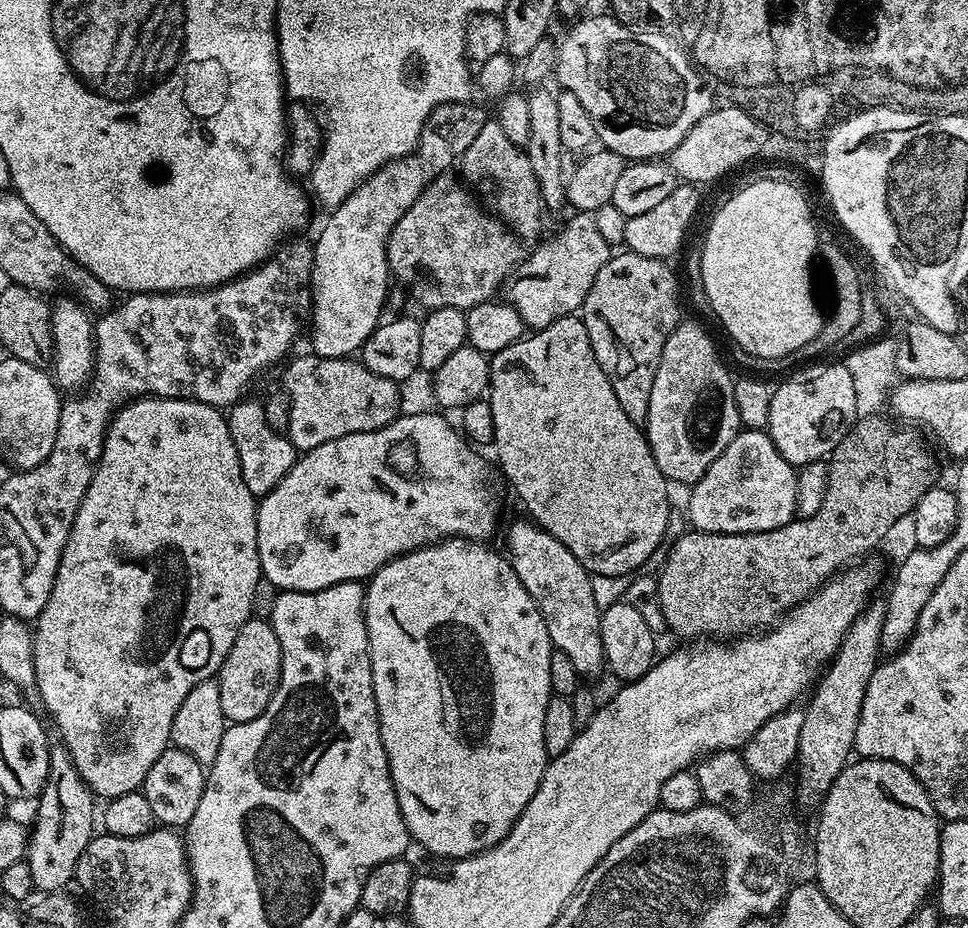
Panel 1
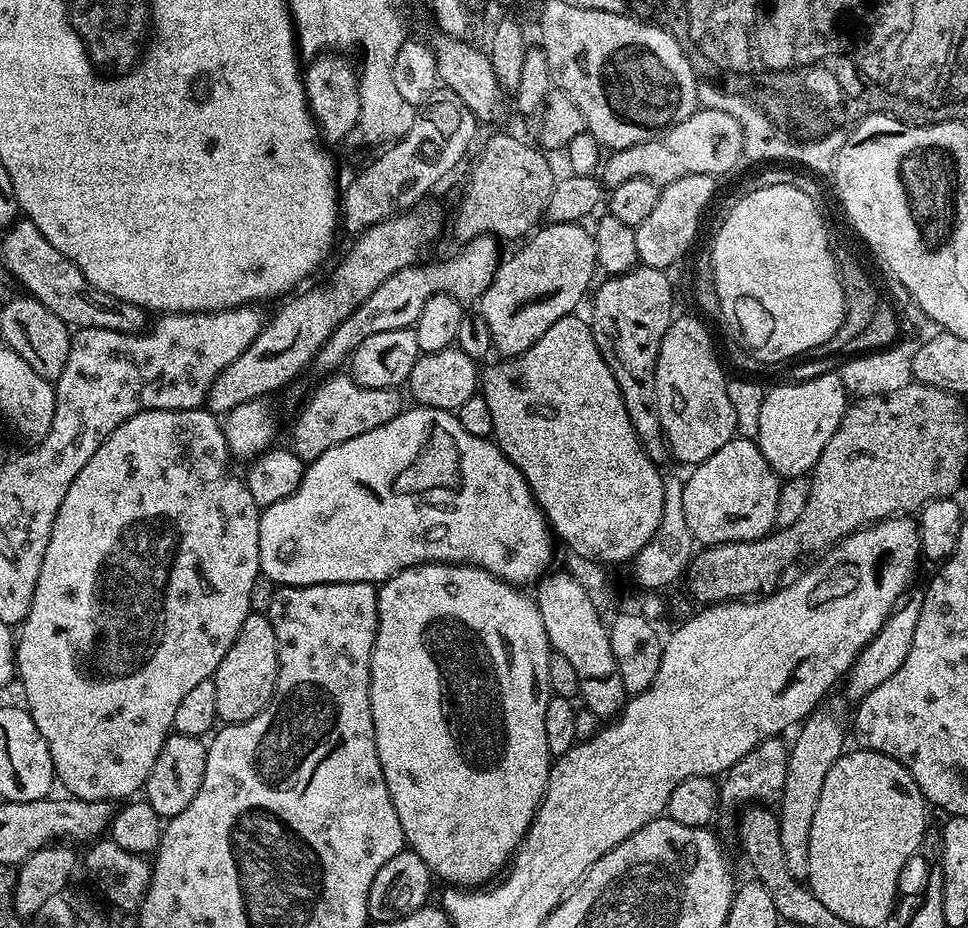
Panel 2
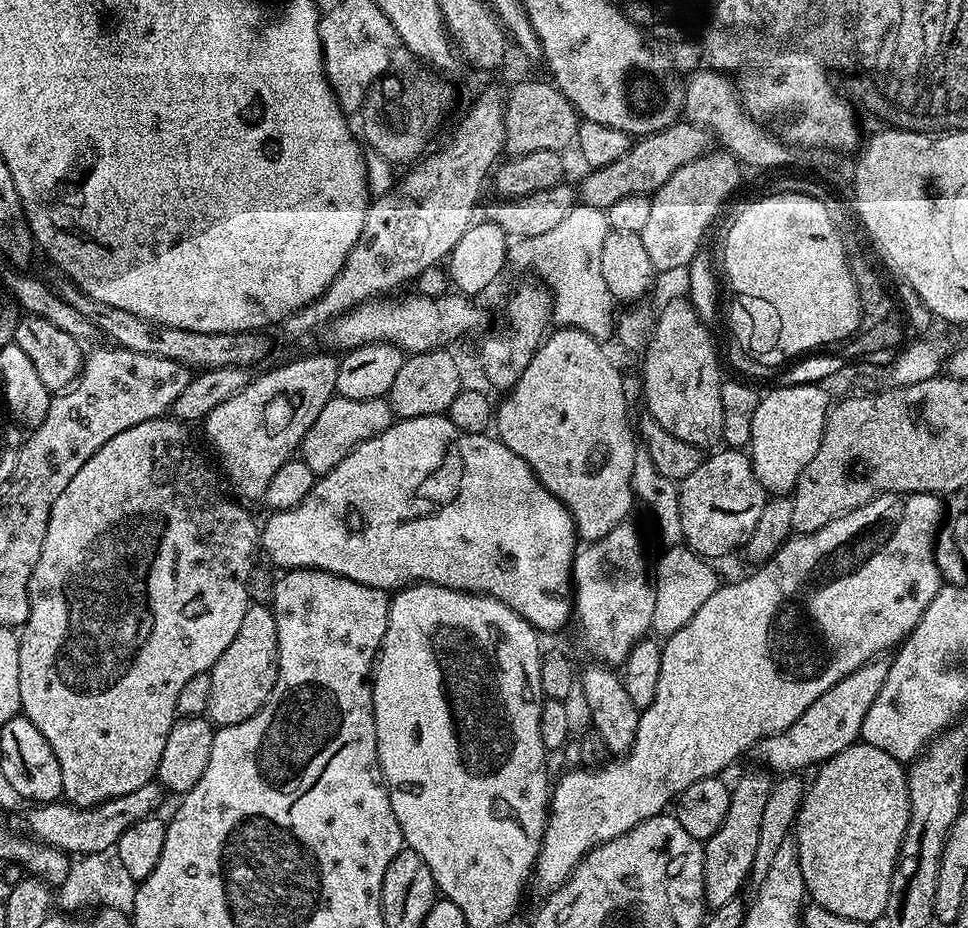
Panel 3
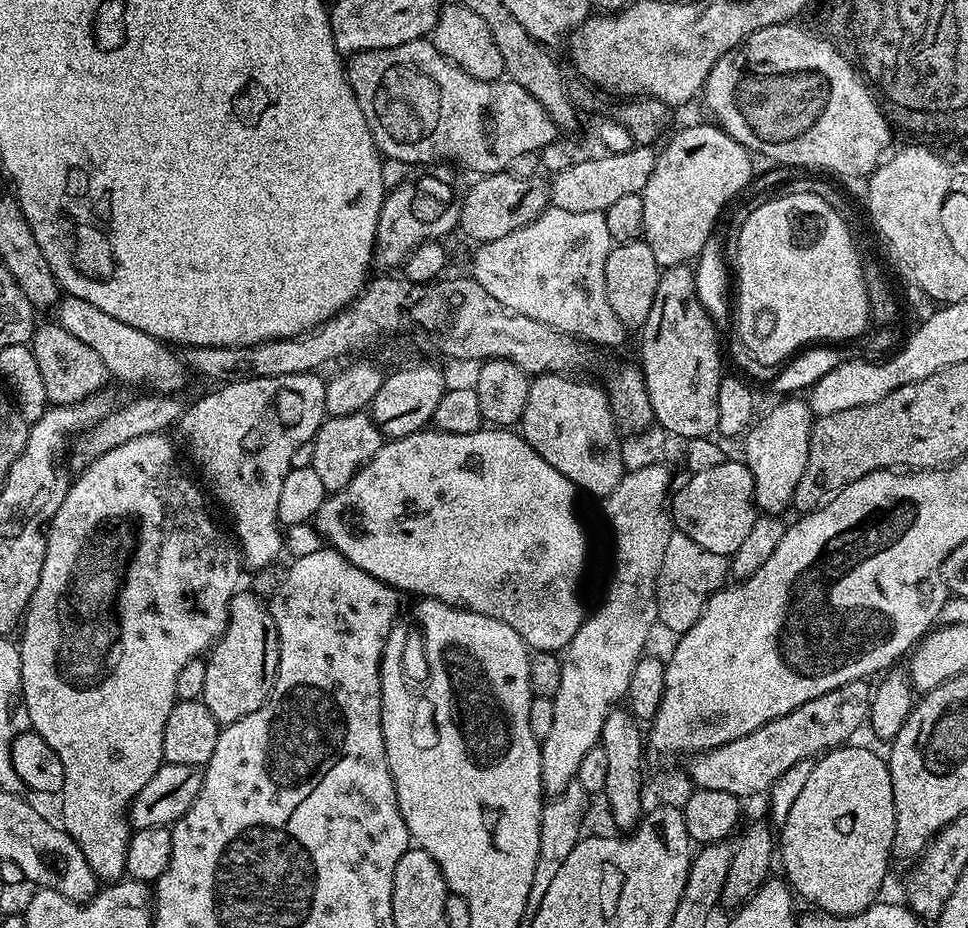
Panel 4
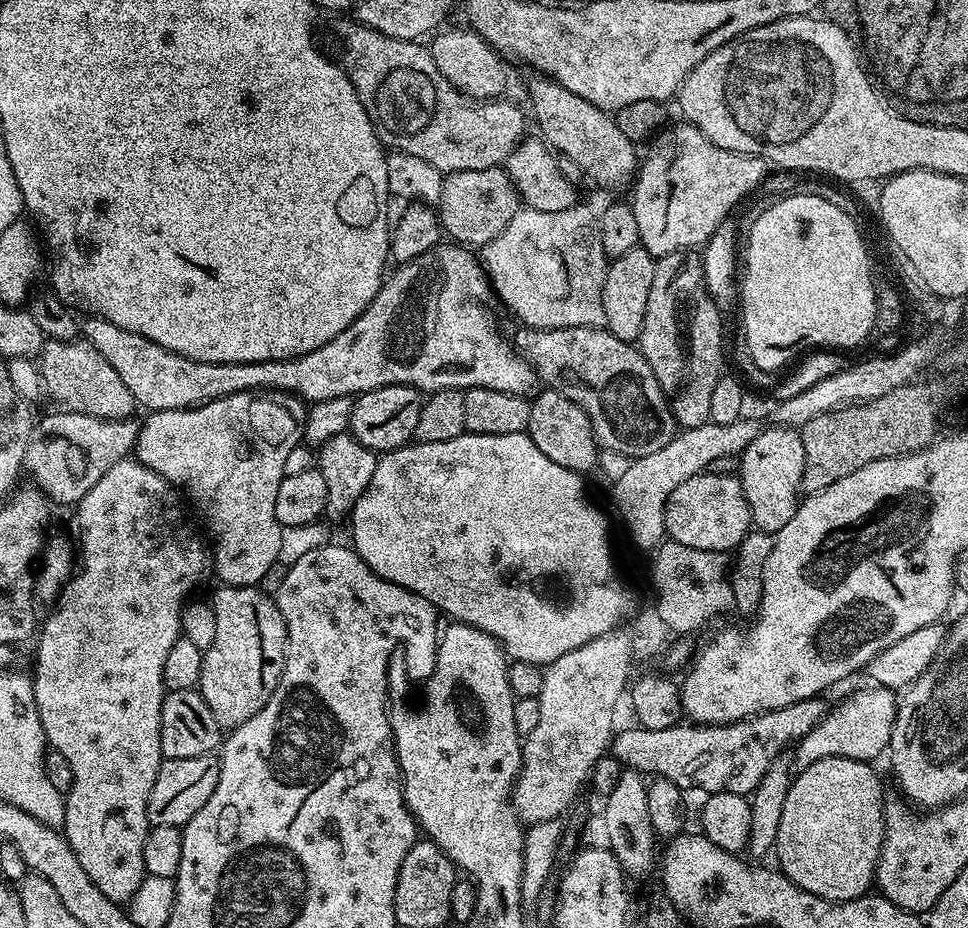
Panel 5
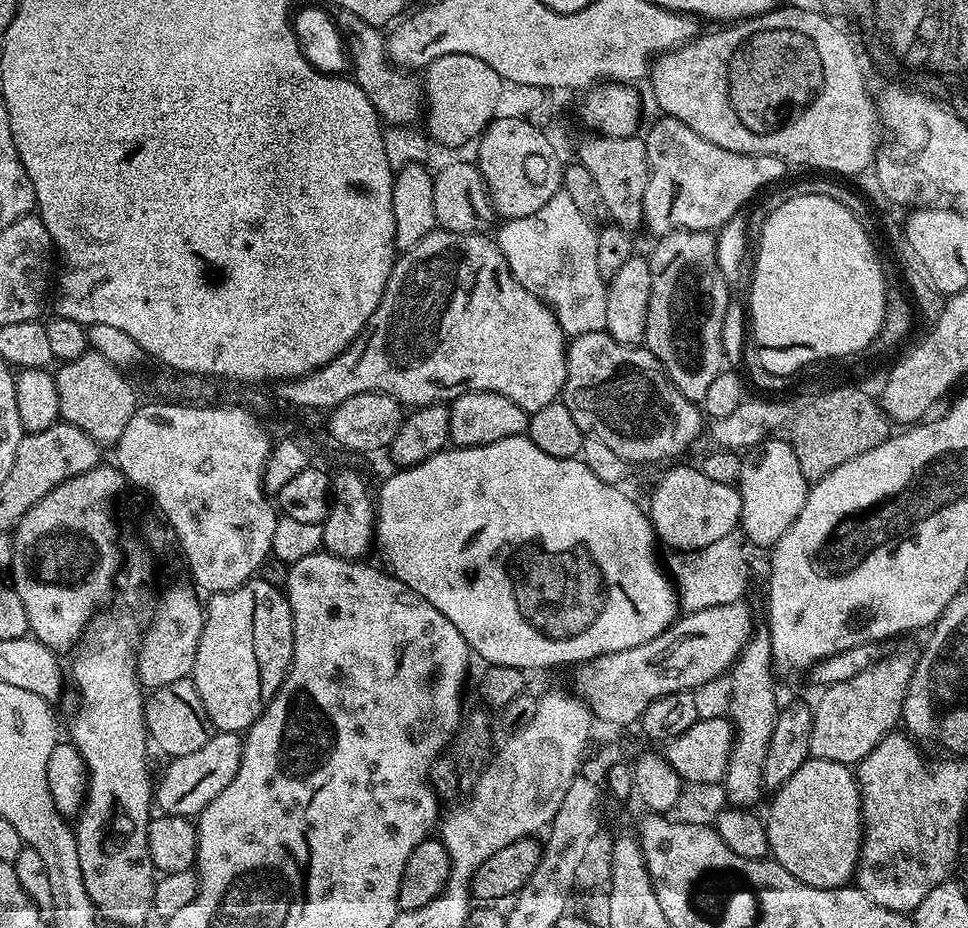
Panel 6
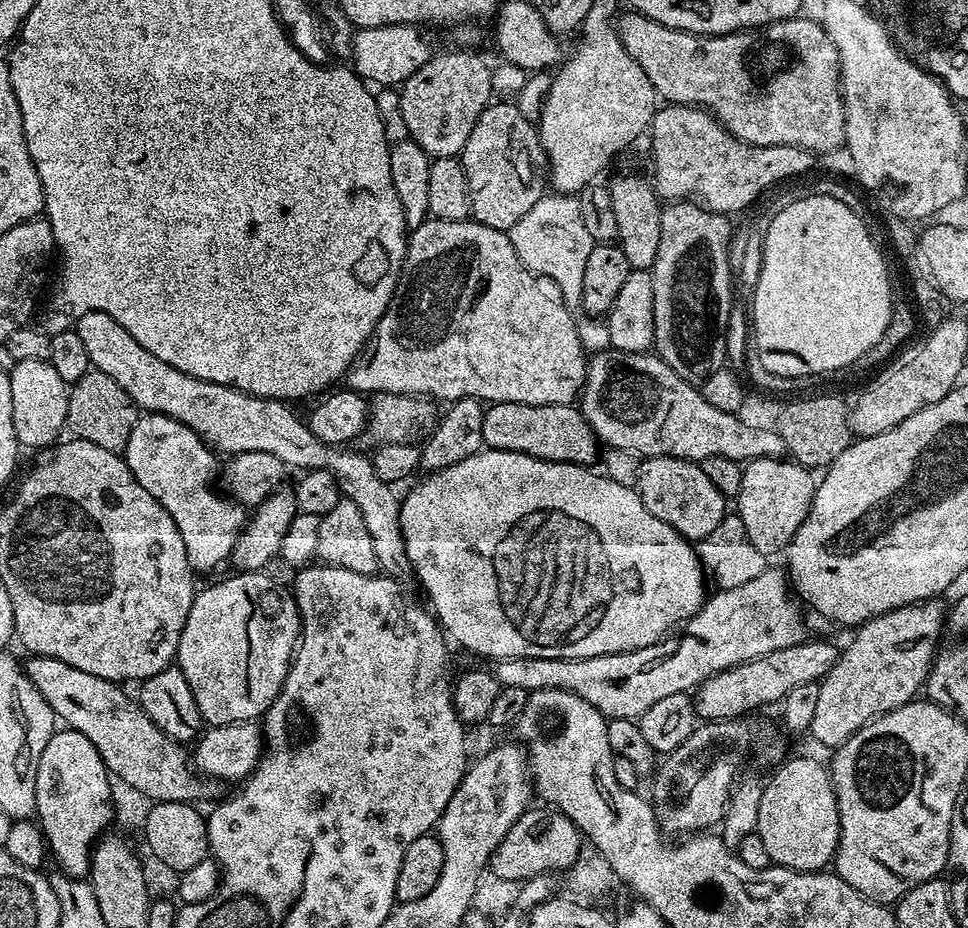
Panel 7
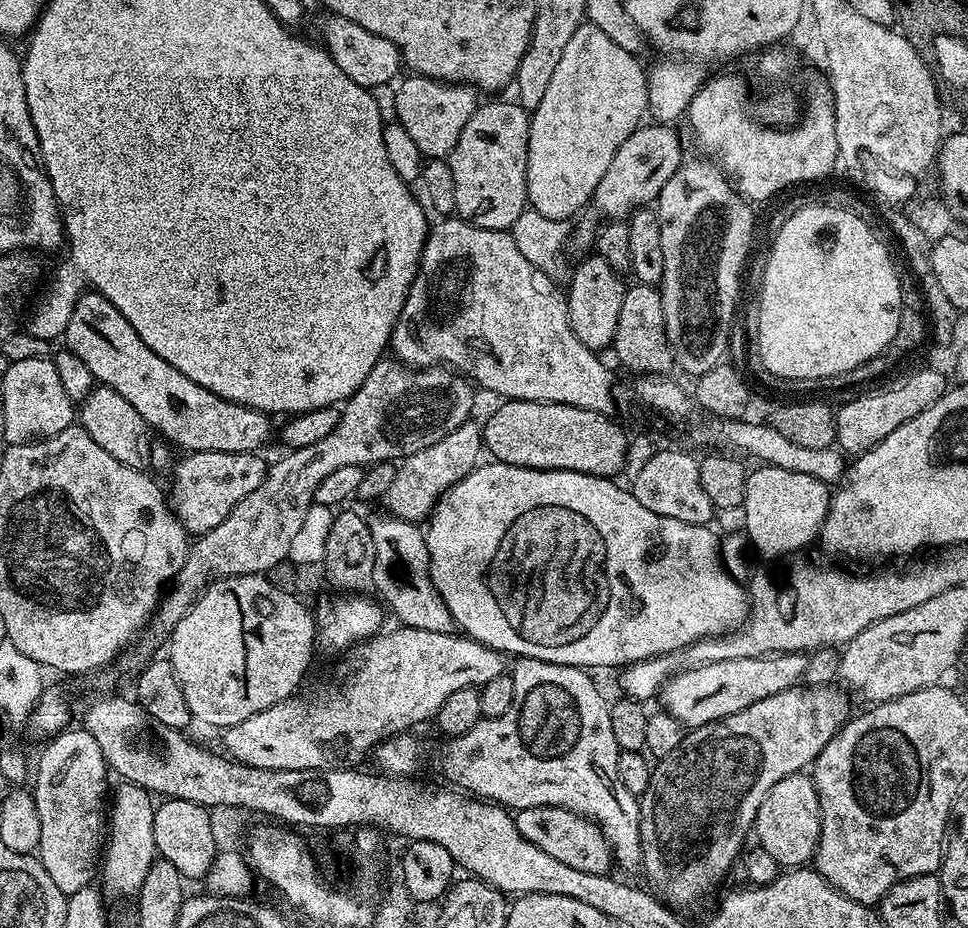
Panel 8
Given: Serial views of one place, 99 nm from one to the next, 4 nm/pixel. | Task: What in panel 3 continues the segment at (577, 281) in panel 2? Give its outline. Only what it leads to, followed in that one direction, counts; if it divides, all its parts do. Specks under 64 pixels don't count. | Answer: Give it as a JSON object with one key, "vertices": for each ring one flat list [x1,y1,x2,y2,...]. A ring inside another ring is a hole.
{"vertices":[[535,283,517,286,516,293,508,300,508,329,501,336,486,337,480,348,480,368,488,379,487,387,497,388,500,394,507,394,518,378,522,378,522,373,540,347,542,337,549,331,553,319,552,293,543,283]]}

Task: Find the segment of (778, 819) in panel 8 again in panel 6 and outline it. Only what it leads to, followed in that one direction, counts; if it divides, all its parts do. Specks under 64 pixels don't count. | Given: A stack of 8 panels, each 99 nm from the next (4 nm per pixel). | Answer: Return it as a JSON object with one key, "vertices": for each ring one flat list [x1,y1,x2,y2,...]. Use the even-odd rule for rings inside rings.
{"vertices":[[810,758,805,764,798,766,798,770,794,770,794,774,790,774,790,778,782,787,775,789,773,796,776,797,773,798,772,805,768,808,768,816,766,815,768,850,771,859,775,860,777,864,781,864,790,874,794,874,794,878,798,878,798,882,802,882,806,886,815,888,845,887,856,875,856,863,860,861,860,839,863,836,863,821,860,818,860,791,856,786,853,769,846,764]]}

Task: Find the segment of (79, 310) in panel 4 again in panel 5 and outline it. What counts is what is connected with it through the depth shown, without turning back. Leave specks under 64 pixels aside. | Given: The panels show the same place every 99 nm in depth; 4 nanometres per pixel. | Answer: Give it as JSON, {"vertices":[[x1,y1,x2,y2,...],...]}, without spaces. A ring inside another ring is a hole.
{"vertices":[[441,242,436,247,426,250,426,254,418,254,418,258,408,260,405,264,399,265,395,270,396,273,389,275,384,283,380,285,378,294,374,298,374,302,370,302,370,306,366,306,364,313,357,318,350,326,346,326,346,330,342,330,342,334,338,334,326,346,318,346,318,350,310,350,305,356,295,356,289,360,267,360,266,362,250,362,249,364,219,364,218,362,198,362,186,358,182,354,174,354,170,350,166,350,162,346,158,346,158,342,150,342,150,338,146,338,137,332,128,332,125,328,114,326,114,322,104,320,100,316,89,315,88,321,83,321,82,336,88,343,94,346,94,350,98,350,98,354,102,354,102,358,106,358,106,362,110,362,110,366,114,366,114,370,118,374,118,378,122,378,122,382,130,390,130,394,134,394,137,405,141,409,148,412,161,412,162,410,182,410,183,408,196,408,199,404,209,404,215,400,226,398,230,394,238,394,239,392,260,392,261,390,271,390,276,394,291,394,293,397,299,398,301,401,307,402,309,405,317,404,318,402,326,402,330,398,342,398,343,396,357,397,362,392,370,390,378,390,382,386,394,386,395,384,405,384,411,388,416,388,421,394,431,394,438,390,454,390,455,388,467,390,469,388,490,388,492,390,502,390,506,394,514,394,525,398,531,397,538,388,538,377,533,370,531,364,525,356,521,356,519,351,511,343,508,344,500,337,498,329,492,325,492,320,488,317,488,312,484,308,464,308,471,300,484,300,488,294,490,296,490,281,488,273,485,271,484,265,478,259,477,253,469,250,467,247,461,246,455,242]]}

